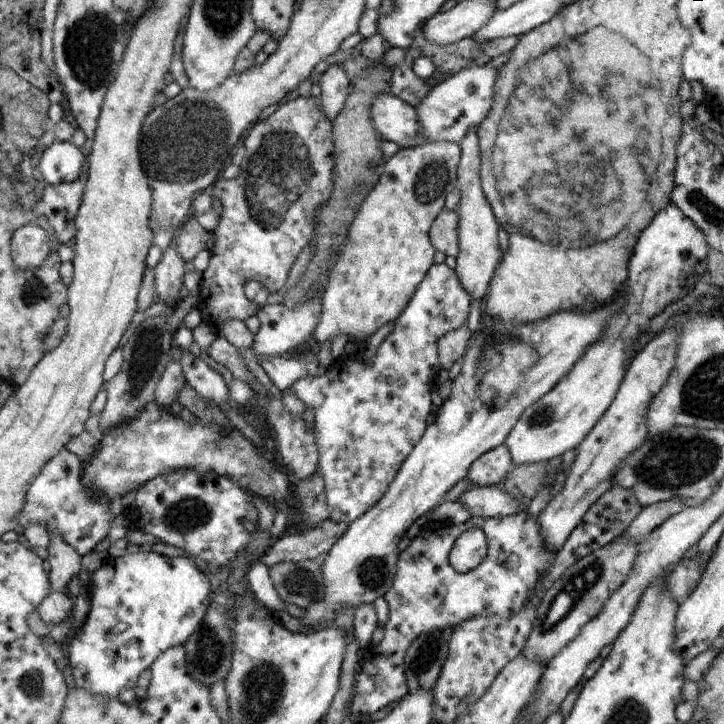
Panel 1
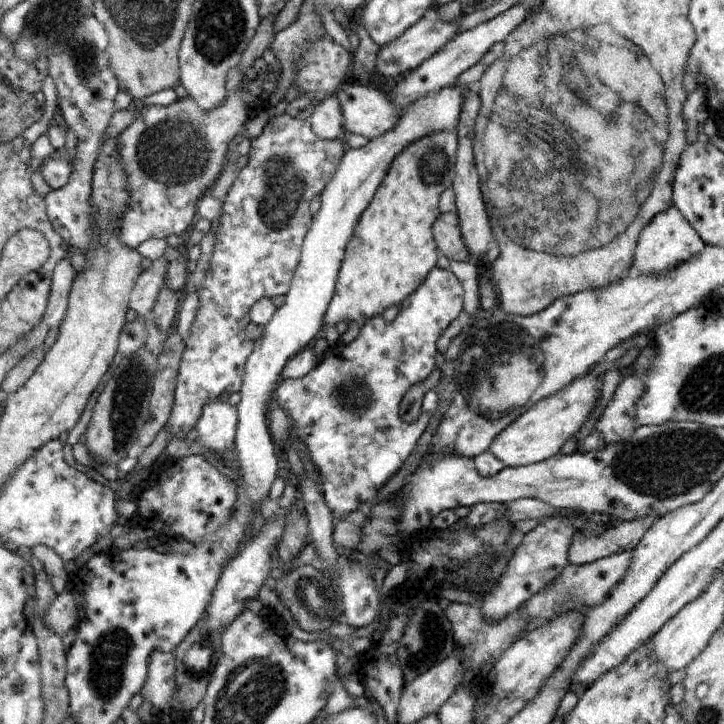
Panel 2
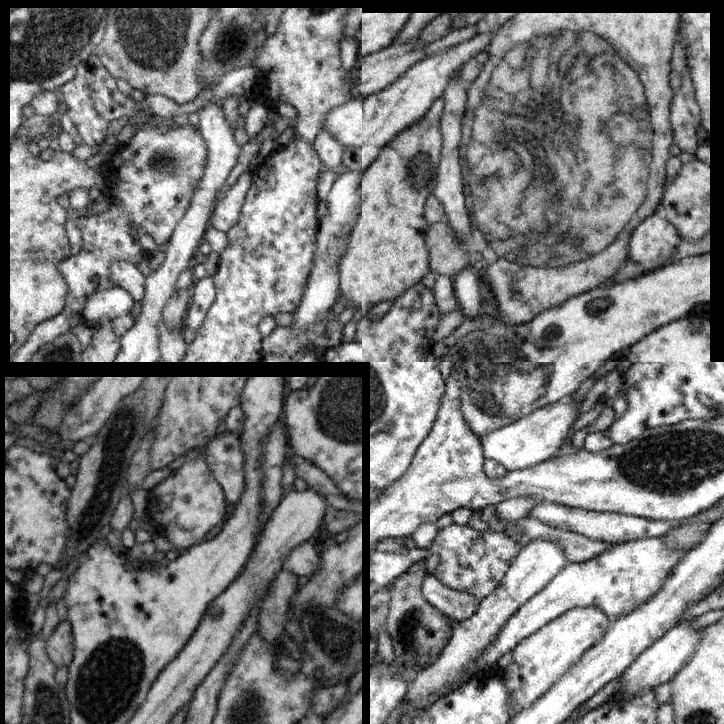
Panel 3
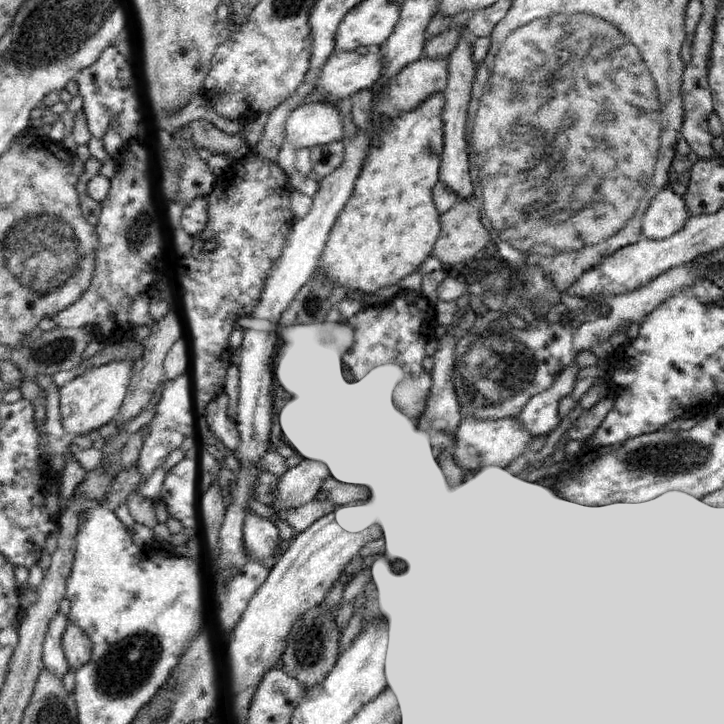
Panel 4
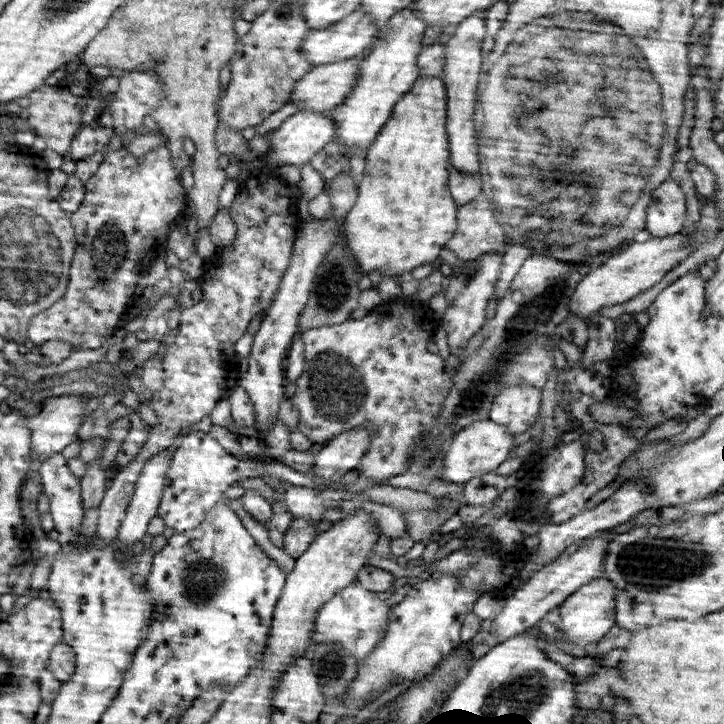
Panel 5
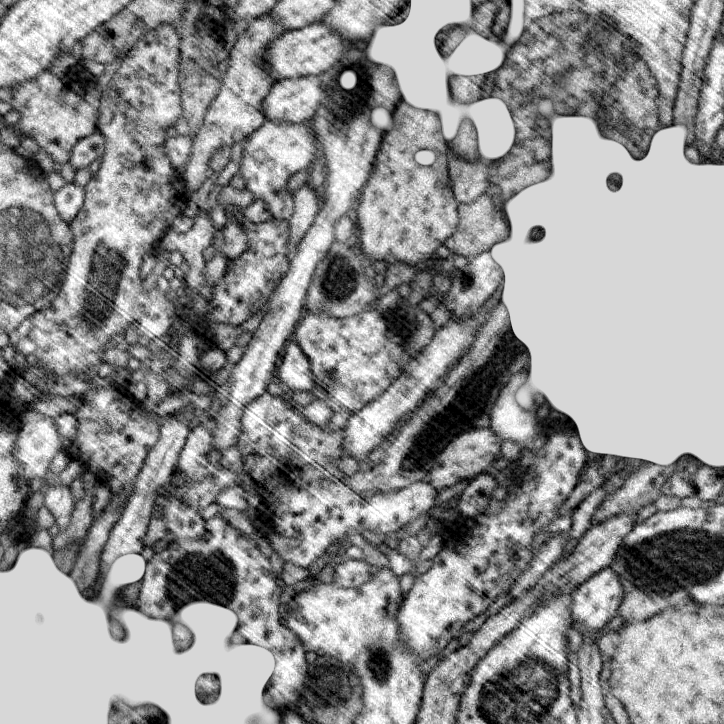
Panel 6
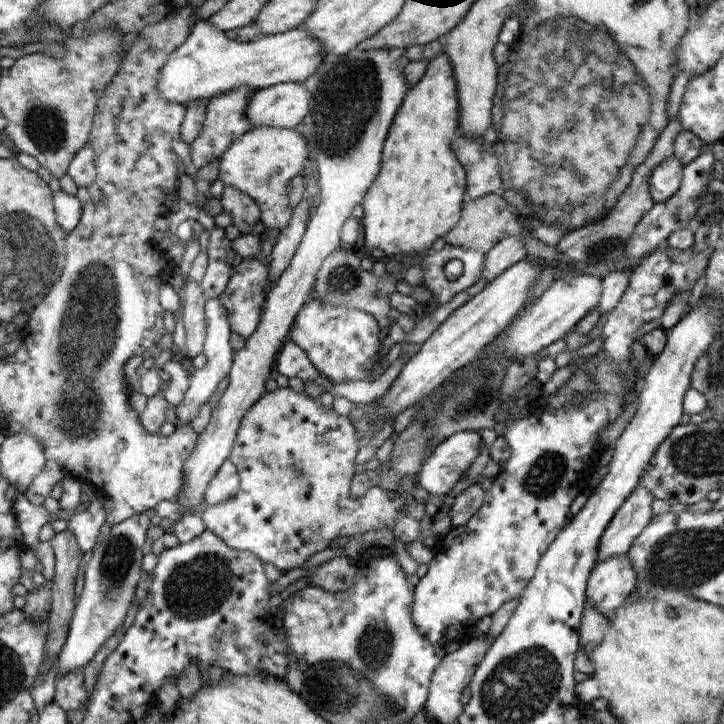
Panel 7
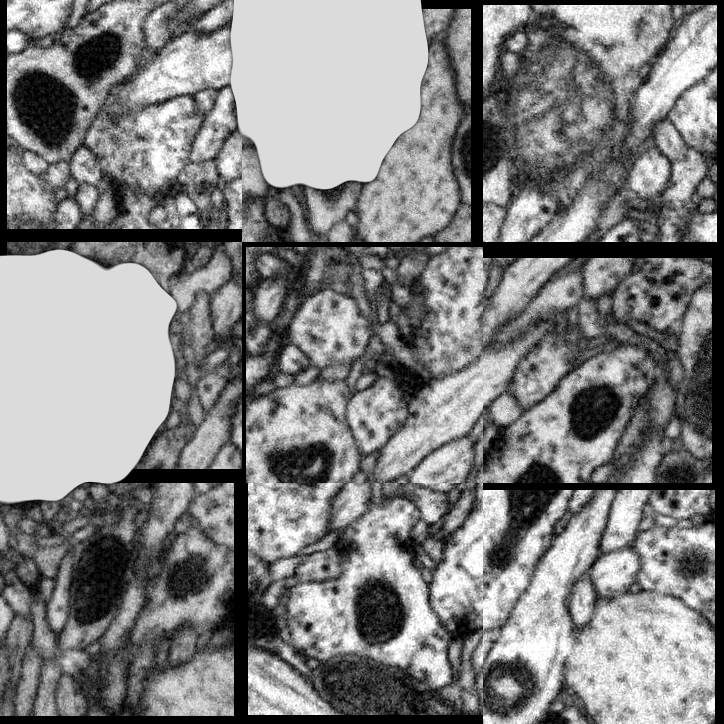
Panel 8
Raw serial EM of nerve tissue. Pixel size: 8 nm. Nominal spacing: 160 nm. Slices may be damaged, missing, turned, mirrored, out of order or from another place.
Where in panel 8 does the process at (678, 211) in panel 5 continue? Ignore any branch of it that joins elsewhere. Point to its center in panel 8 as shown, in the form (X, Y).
(649, 176)

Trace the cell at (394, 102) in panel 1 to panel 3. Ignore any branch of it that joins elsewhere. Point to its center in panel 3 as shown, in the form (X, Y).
(354, 125)

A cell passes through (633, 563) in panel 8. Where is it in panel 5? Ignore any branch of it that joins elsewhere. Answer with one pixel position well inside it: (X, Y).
(589, 615)

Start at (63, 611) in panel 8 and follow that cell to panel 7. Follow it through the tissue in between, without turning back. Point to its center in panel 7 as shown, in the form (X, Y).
(88, 526)

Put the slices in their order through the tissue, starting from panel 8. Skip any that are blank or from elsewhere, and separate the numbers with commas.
8, 7, 6, 5, 4, 3, 2, 1

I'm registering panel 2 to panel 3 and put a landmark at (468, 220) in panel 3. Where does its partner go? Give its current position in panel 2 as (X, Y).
(482, 208)

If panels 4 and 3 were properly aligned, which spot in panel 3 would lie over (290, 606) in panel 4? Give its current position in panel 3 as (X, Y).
(318, 617)

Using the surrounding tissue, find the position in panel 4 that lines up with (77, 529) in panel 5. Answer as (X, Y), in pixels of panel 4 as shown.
(89, 527)

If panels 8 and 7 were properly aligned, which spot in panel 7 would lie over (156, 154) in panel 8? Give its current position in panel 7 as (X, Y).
(150, 166)

